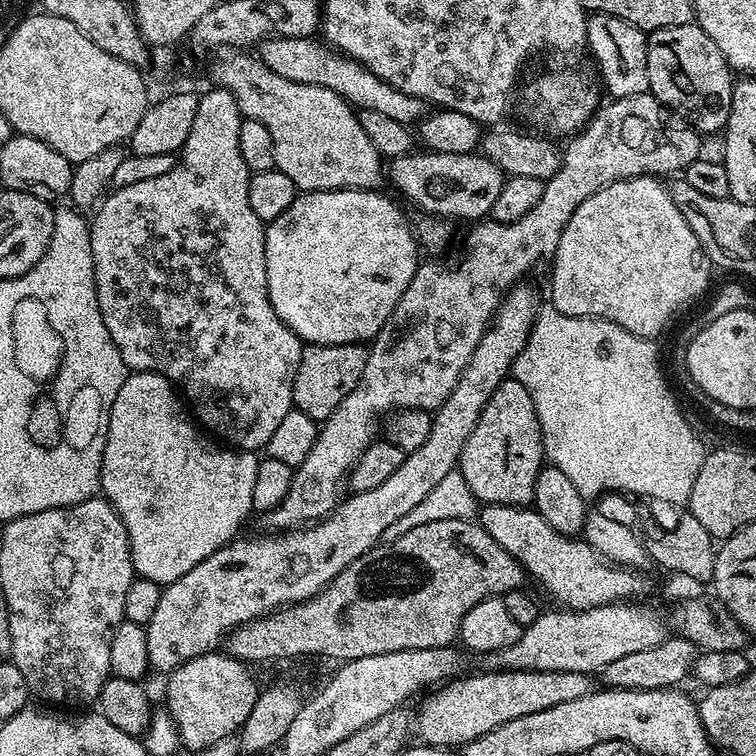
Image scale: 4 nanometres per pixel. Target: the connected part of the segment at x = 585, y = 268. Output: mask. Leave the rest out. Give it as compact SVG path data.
M635 176L629 180L615 180L610 186L600 188L594 194L590 194L590 198L586 198L582 202L582 206L578 206L578 210L574 210L570 222L566 222L566 226L558 238L556 255L550 261L550 267L552 267L551 307L557 308L559 312L567 316L593 316L596 320L614 322L618 326L630 330L630 334L635 336L656 338L656 335L671 322L672 315L683 304L690 303L695 296L700 296L707 290L709 258L704 253L704 247L698 242L694 230L690 230L686 218L682 218L682 210L678 210L678 206L674 206L668 188L660 184L663 183L654 176Z

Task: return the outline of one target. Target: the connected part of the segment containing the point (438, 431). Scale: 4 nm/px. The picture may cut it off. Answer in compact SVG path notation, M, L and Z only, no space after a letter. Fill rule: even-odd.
M521 282L515 288L510 289L503 302L498 306L496 315L492 317L491 324L485 328L482 340L478 346L474 346L474 354L470 354L470 362L466 362L466 370L458 378L458 386L442 402L440 408L435 409L430 434L426 442L418 446L416 452L405 455L402 466L382 482L382 486L374 486L374 490L365 492L353 491L346 499L341 501L339 507L335 508L329 516L309 524L303 530L289 530L283 534L268 534L272 536L256 536L253 540L237 538L232 543L220 548L210 558L198 562L194 570L182 574L173 584L167 585L161 591L158 598L158 607L154 610L154 618L146 625L148 629L148 667L161 674L174 671L182 666L190 658L198 658L203 652L211 652L227 637L229 632L249 624L251 620L257 620L259 616L266 616L289 604L301 604L304 600L314 598L325 586L354 558L362 558L370 549L381 543L383 534L398 518L405 517L414 506L418 505L426 494L434 490L438 482L458 468L460 455L466 446L466 438L474 430L486 402L500 389L500 383L509 379L512 371L512 364L522 354L526 342L532 333L532 327L536 316L540 313L542 301L536 293L536 288L529 282Z

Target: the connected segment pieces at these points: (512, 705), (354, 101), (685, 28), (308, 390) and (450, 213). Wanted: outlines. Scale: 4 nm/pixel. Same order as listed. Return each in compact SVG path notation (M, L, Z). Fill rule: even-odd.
M477 672L477 676L465 680L451 679L421 702L420 709L414 712L414 732L420 735L421 745L452 750L455 744L463 746L474 738L482 738L482 734L490 734L490 730L514 722L514 718L538 714L538 710L550 710L550 706L574 702L574 698L586 698L594 691L593 677L587 672Z
M277 36L265 39L258 50L258 59L267 68L274 70L274 74L282 74L282 78L294 82L326 86L343 96L353 109L378 110L378 114L387 114L388 117L394 118L394 122L402 122L409 126L423 120L426 115L424 101L410 94L402 94L397 88L392 88L375 76L368 68L361 66L357 60L349 60L345 53L337 52L335 48L319 39Z
M696 23L666 26L647 33L646 74L648 91L664 105L669 113L677 112L681 121L695 128L697 133L719 133L728 124L734 73L728 67L722 50L714 46L710 34Z
M308 344L302 350L298 370L294 374L292 402L295 411L308 414L312 420L323 422L338 410L342 398L358 386L362 370L366 370L368 348L359 344Z
M416 150L406 155L393 157L387 165L386 176L393 186L412 203L421 208L421 213L443 218L449 222L468 220L479 222L491 213L498 194L506 179L504 171L476 152L466 154L438 154Z

